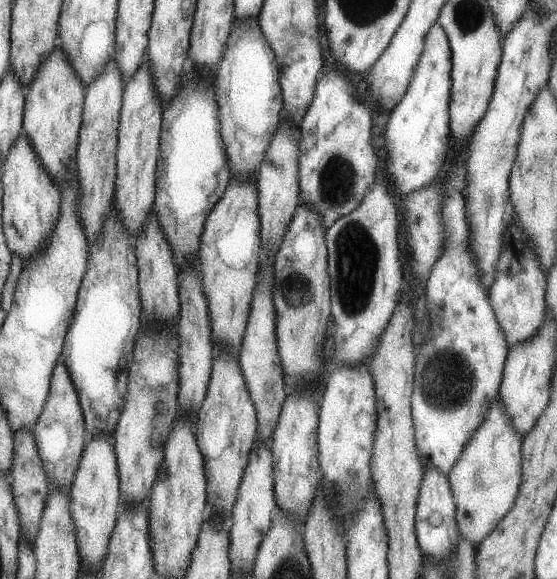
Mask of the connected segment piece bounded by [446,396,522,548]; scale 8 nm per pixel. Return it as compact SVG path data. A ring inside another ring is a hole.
M497 396L485 411L477 430L466 440L457 462L446 474L456 507L458 534L475 548L497 526L514 503L521 480L521 443L521 437L502 410Z

